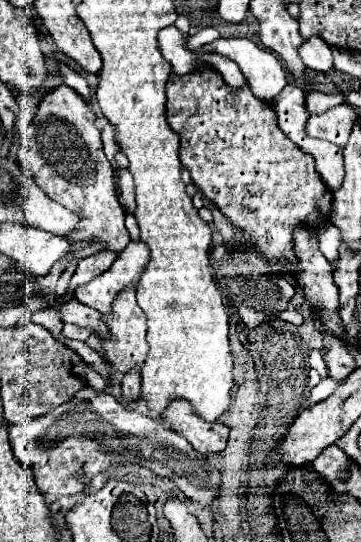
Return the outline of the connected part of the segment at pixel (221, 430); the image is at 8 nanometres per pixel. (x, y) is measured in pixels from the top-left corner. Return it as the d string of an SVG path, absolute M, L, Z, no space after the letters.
M175 397L175 401L167 405L163 421L167 421L175 433L183 435L199 453L225 449L229 435L227 427L219 421L203 421L203 417L191 409L191 403L183 401L181 397Z

